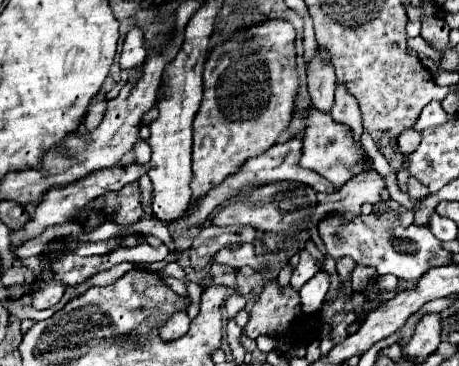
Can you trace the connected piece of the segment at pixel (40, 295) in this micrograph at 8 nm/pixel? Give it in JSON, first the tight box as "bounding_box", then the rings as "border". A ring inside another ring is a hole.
{"bounding_box":[32,283,64,309],"border":[[[50,283],[48,287],[40,287],[32,295],[32,307],[34,309],[48,309],[56,305],[64,295],[64,287],[60,283]]]}

